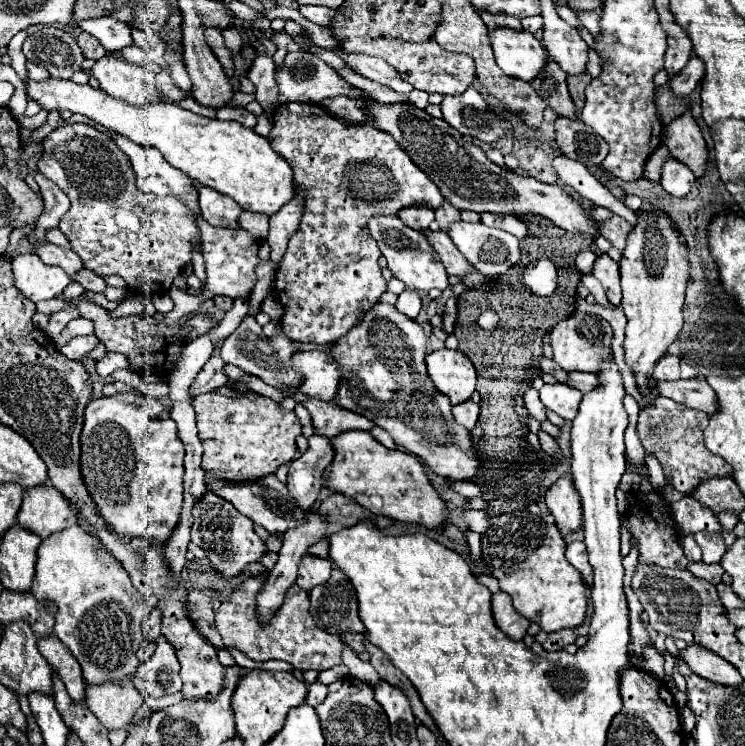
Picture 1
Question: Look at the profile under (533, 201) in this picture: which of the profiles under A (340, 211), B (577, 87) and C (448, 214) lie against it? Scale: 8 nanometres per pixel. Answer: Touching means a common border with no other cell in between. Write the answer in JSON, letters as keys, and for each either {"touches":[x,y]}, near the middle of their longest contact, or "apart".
{"A":{"touches":[410,158]},"B":"apart","C":{"touches":[453,205]}}

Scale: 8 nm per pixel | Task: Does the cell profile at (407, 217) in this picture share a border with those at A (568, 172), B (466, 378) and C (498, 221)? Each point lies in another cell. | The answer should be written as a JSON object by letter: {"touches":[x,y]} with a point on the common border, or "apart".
{"A":"apart","B":"apart","C":"apart"}

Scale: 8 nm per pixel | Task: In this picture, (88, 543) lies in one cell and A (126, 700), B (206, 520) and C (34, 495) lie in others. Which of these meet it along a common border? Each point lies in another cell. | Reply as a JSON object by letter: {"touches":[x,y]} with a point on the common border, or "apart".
{"A":{"touches":[108,682]},"B":"apart","C":{"touches":[58,531]}}

